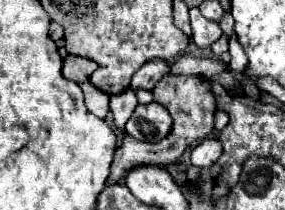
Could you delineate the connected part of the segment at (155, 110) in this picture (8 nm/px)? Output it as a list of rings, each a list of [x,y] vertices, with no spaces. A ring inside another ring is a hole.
[[[159,103],[137,105],[131,119],[125,125],[127,133],[137,141],[159,141],[171,129],[171,115]]]

